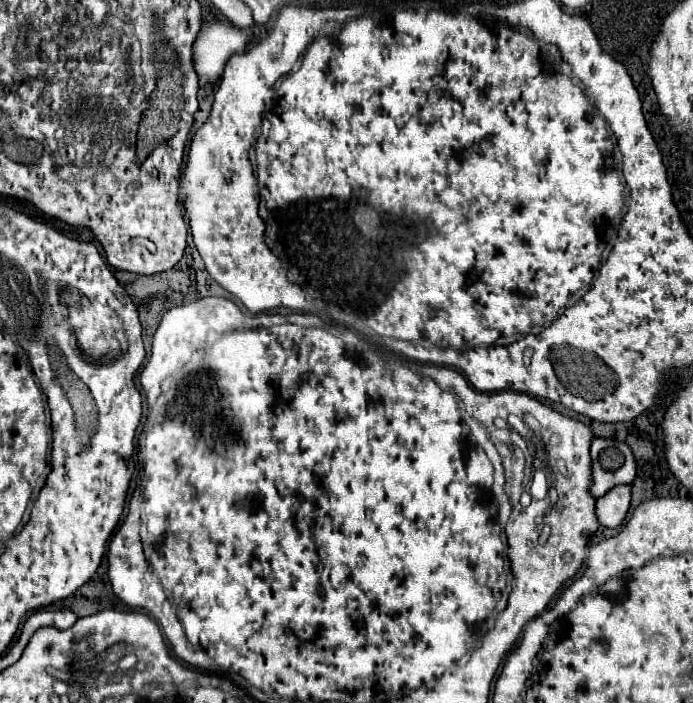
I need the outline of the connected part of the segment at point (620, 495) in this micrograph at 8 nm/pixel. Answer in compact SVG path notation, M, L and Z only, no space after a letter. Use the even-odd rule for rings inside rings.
M615 486L603 498L597 500L597 518L605 528L617 528L623 524L629 512L631 486Z

